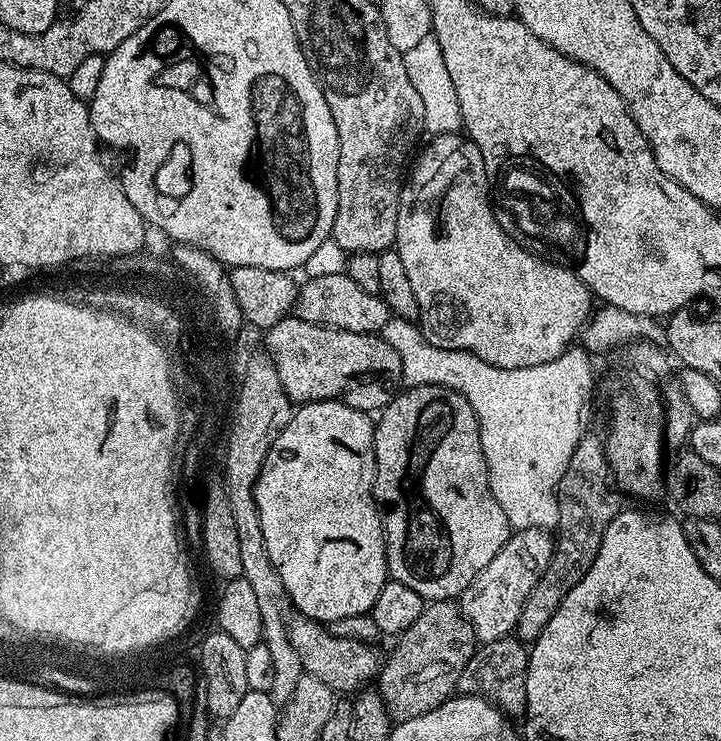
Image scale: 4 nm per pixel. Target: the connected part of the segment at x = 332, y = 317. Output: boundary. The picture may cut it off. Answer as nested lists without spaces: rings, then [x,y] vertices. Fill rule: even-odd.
[[[343,271],[324,272],[313,280],[299,285],[296,293],[295,315],[301,316],[306,322],[314,322],[318,326],[350,330],[354,334],[383,333],[390,313],[386,302],[379,294],[362,290]]]

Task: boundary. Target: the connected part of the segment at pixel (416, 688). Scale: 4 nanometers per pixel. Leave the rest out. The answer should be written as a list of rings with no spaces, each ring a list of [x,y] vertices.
[[[452,602],[429,603],[422,610],[422,614],[418,614],[414,626],[410,626],[410,630],[403,632],[393,644],[396,645],[393,646],[392,653],[387,653],[384,666],[380,670],[378,691],[388,715],[396,722],[418,718],[418,714],[426,714],[445,704],[453,695],[454,686],[459,685],[462,670],[468,667],[470,658],[478,648],[476,635],[464,620],[459,607]]]

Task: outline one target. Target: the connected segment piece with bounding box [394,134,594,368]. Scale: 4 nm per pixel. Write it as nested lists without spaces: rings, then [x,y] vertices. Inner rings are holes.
[[[453,134],[433,136],[427,142],[424,153],[415,157],[416,169],[407,173],[404,189],[400,191],[394,245],[418,302],[420,331],[434,346],[473,352],[499,368],[525,368],[554,362],[558,354],[573,347],[575,340],[572,339],[575,336],[577,339],[588,323],[594,311],[592,291],[576,277],[571,267],[529,250],[519,240],[512,239],[496,221],[484,159],[473,140],[464,134]]]

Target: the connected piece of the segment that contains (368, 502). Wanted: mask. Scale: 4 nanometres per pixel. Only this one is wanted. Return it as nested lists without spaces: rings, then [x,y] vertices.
[[[343,399],[319,400],[299,405],[293,411],[290,422],[278,438],[274,438],[274,446],[266,454],[266,462],[258,474],[258,482],[254,486],[254,502],[258,506],[258,518],[262,518],[262,538],[266,542],[266,554],[270,554],[270,562],[274,562],[274,570],[278,570],[278,578],[282,578],[282,586],[286,586],[286,594],[291,607],[299,615],[308,616],[321,622],[348,622],[351,616],[371,613],[374,598],[378,598],[378,590],[389,580],[388,553],[384,542],[384,525],[382,512],[372,495],[372,483],[376,477],[376,451],[374,450],[374,420],[367,411],[352,408]]]

